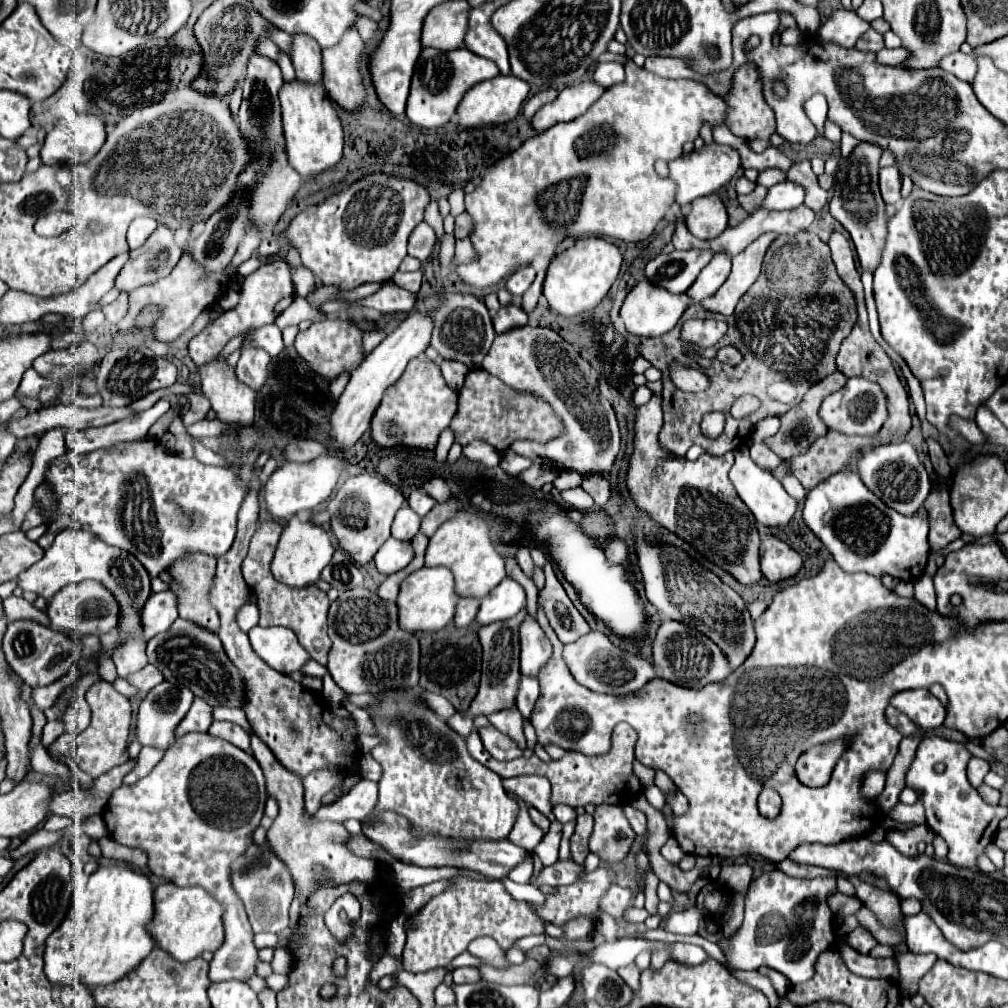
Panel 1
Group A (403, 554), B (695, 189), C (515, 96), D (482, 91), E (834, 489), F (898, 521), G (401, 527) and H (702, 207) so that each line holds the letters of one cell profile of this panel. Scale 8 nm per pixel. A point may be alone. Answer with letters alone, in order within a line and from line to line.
A
B
C D
E F
G
H

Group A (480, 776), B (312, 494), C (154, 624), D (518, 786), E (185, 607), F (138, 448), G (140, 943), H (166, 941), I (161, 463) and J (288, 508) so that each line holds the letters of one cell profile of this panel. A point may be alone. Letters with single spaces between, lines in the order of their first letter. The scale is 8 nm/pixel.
A
B J
C
D
E
F I
G
H

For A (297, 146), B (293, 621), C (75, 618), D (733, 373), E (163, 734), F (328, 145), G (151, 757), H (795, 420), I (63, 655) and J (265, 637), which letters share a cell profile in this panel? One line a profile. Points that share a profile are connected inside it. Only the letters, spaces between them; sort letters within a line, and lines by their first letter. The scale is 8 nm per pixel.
A F
B
C
D
E
G
H
I
J

